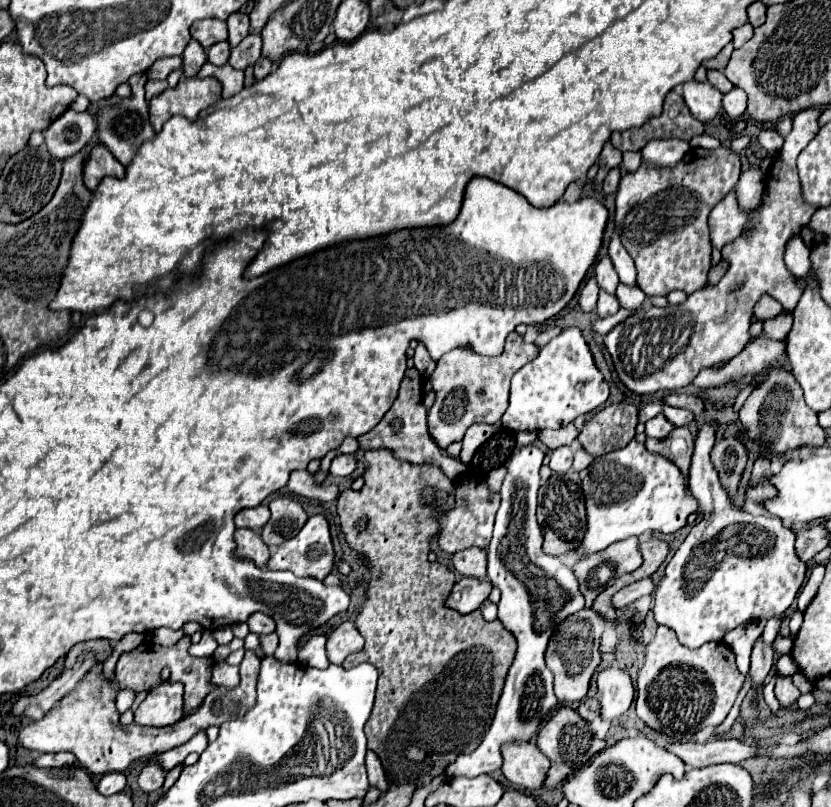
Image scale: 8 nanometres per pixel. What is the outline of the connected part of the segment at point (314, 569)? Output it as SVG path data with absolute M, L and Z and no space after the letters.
M320 514L308 518L304 528L294 538L290 538L278 546L278 550L270 556L266 568L268 570L290 570L296 576L310 576L316 580L322 580L324 576L328 576L330 570L334 568L334 550L332 550L330 528L328 528L326 518Z

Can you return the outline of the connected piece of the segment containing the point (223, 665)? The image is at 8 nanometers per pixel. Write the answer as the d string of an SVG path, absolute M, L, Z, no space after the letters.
M212 662L212 676L210 680L216 686L226 686L226 688L234 688L240 682L240 674L238 674L238 666L230 666L228 662Z

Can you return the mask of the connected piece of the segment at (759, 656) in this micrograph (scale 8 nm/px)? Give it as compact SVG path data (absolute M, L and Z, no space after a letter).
M758 638L752 646L752 666L750 666L752 686L762 686L764 684L764 678L768 676L772 664L774 664L772 644L766 644L762 638Z

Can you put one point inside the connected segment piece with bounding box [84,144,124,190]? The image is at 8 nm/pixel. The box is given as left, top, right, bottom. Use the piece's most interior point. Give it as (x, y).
(100, 163)

